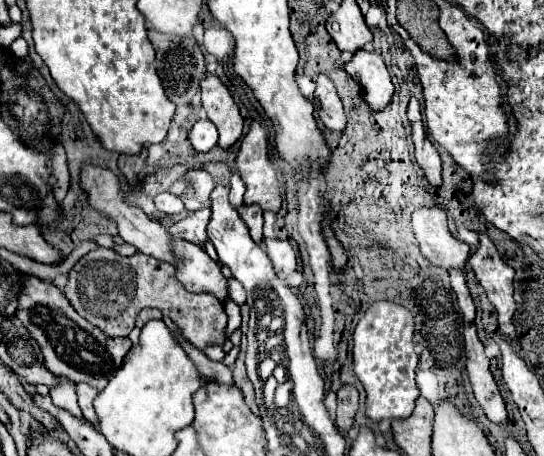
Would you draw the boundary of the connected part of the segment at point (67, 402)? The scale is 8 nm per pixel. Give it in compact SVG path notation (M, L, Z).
M55 376L55 378L59 380L59 384L55 384L55 388L49 388L53 404L69 410L73 416L79 416L81 412L79 412L79 406L77 406L75 384L71 380L67 380L65 376Z

